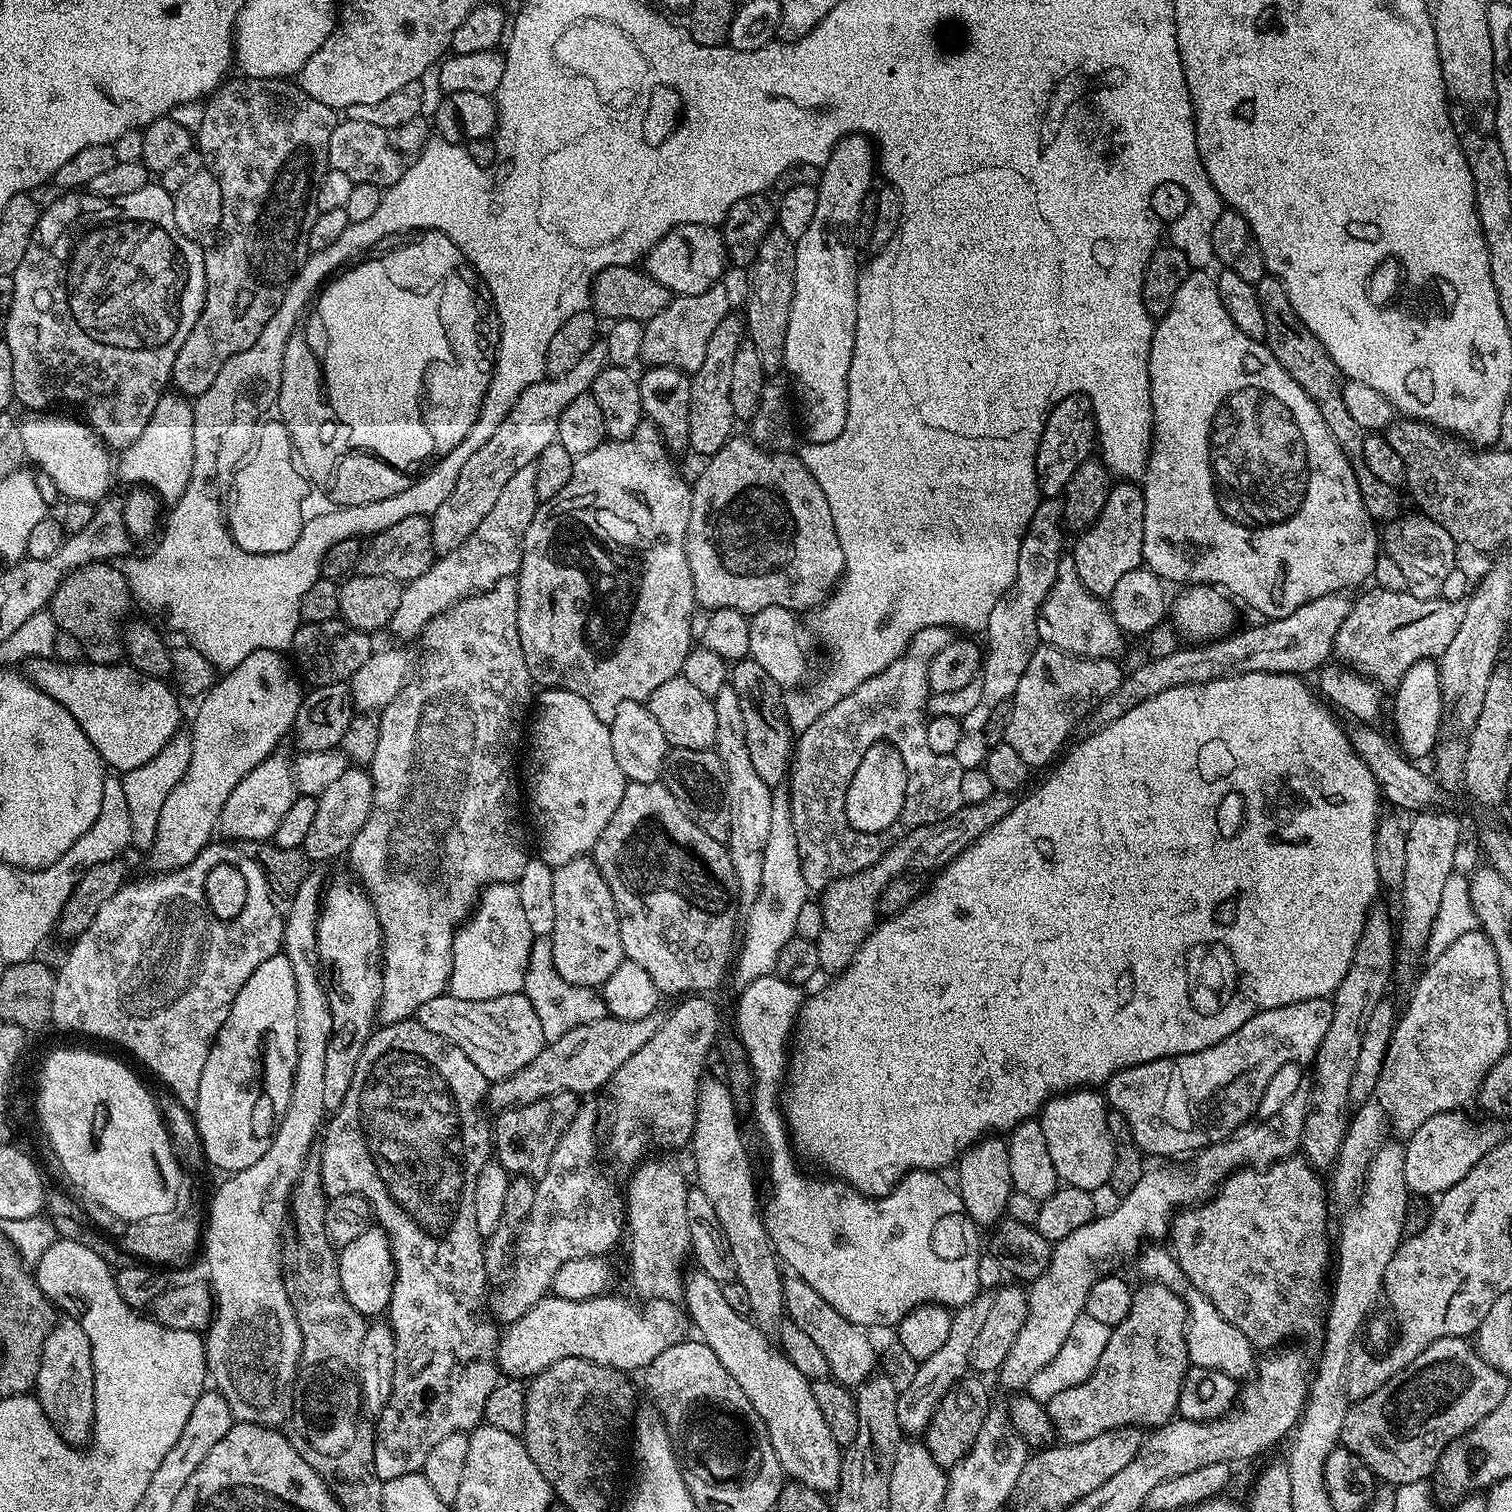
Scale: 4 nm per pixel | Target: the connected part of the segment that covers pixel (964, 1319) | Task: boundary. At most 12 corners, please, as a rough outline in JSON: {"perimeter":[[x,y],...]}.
{"perimeter":[[992,1296],[952,1312],[950,1335],[899,1392],[901,1433],[923,1433],[969,1375]]}

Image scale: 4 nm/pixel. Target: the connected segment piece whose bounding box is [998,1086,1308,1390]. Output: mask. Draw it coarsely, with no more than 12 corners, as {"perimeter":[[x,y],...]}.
{"perimeter":[[1308,1088],[1269,1120],[1149,1167],[1052,1245],[998,1379],[1027,1389],[1101,1276],[1238,1168],[1297,1155]]}

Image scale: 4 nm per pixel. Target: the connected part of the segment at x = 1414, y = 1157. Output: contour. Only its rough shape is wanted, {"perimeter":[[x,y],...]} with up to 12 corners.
{"perimeter":[[1443,1112],[1404,1144],[1409,1193],[1439,1197],[1502,1133]]}

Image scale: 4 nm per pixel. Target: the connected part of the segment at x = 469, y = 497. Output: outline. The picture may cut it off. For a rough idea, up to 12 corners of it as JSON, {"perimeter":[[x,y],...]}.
{"perimeter":[[598,342],[522,390],[432,513],[437,553],[458,550],[502,486],[556,443],[558,418],[609,364]]}

